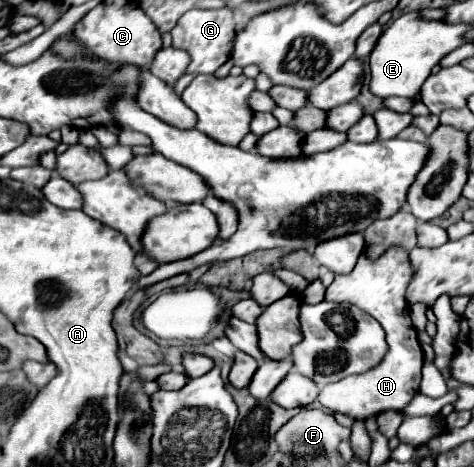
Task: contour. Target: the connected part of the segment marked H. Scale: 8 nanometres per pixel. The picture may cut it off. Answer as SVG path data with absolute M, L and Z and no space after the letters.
M390 248L386 254L382 254L376 260L360 256L354 270L346 276L336 276L334 282L326 290L326 298L330 302L350 302L370 314L374 320L380 322L380 326L386 332L386 344L388 352L382 358L382 362L374 368L370 368L366 374L348 376L340 382L328 384L320 390L318 402L326 406L330 412L348 414L352 418L366 420L368 416L386 412L386 410L404 410L412 398L418 394L420 386L420 368L424 364L424 352L418 342L416 328L410 320L410 306L404 298L406 286L412 280L412 266L408 260L408 254L400 248Z

